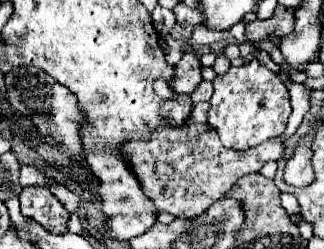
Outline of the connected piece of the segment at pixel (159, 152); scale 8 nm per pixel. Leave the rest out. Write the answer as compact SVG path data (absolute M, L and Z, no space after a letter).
M185 122L181 128L157 130L149 142L127 142L123 150L145 194L155 202L159 212L171 212L177 218L195 218L229 192L243 174L259 172L265 162L281 160L285 156L285 142L287 138L277 136L251 150L237 152L223 148L209 124Z

